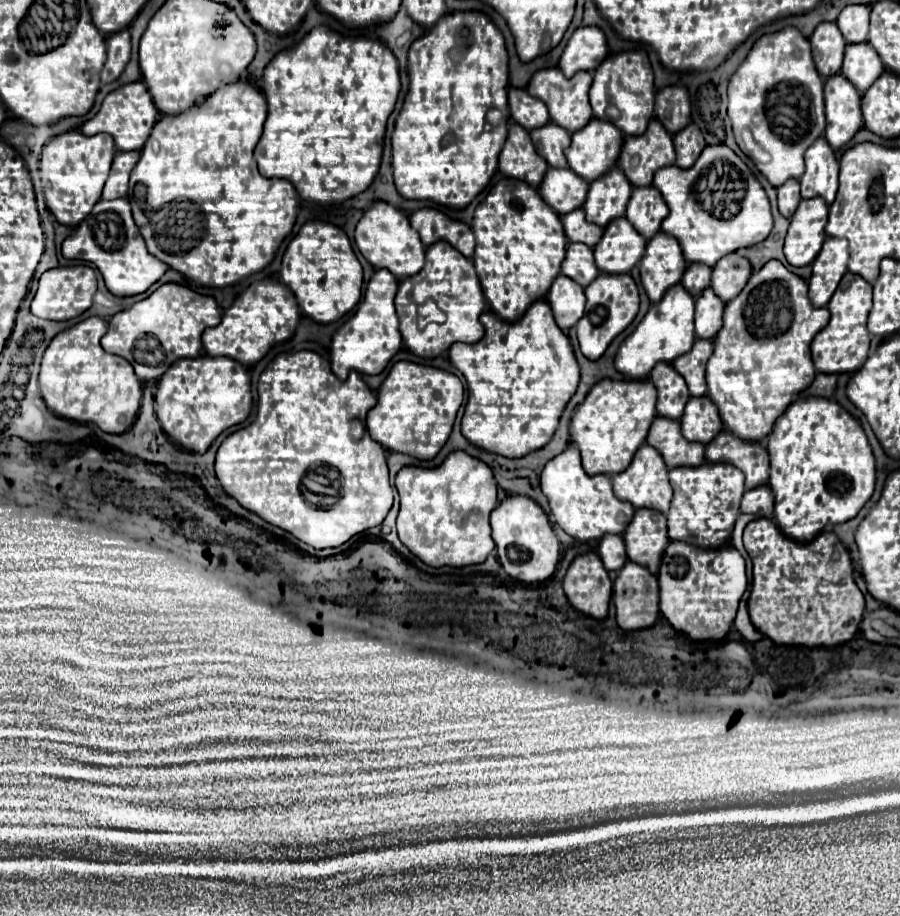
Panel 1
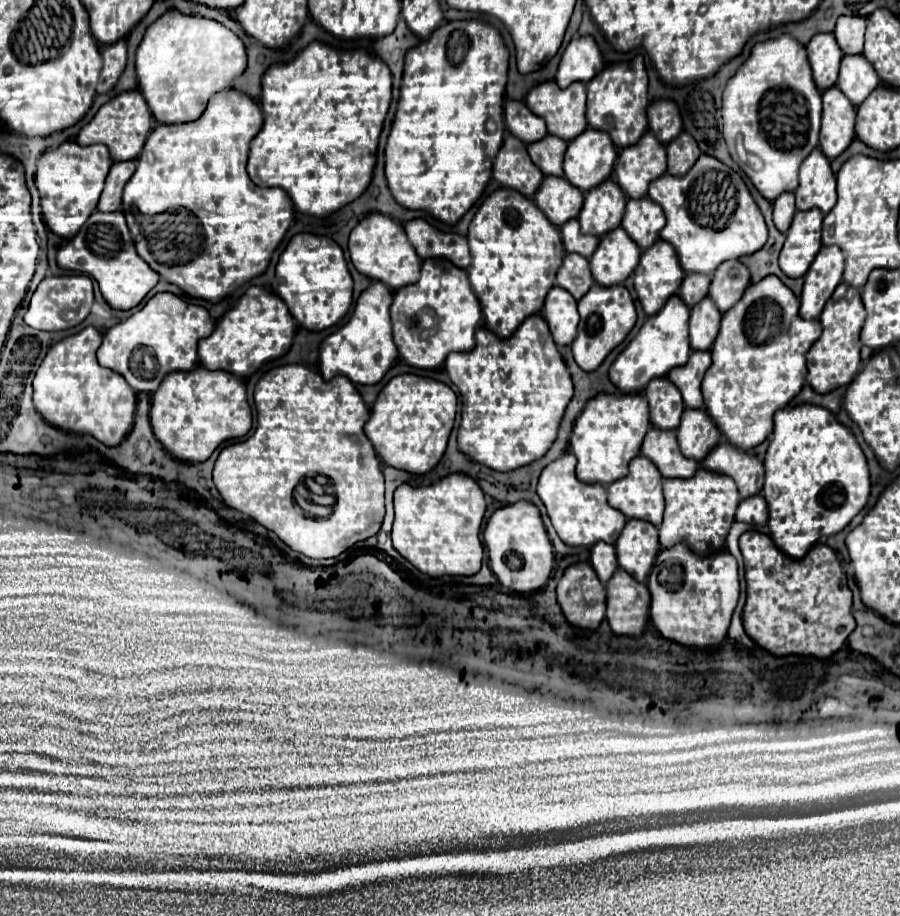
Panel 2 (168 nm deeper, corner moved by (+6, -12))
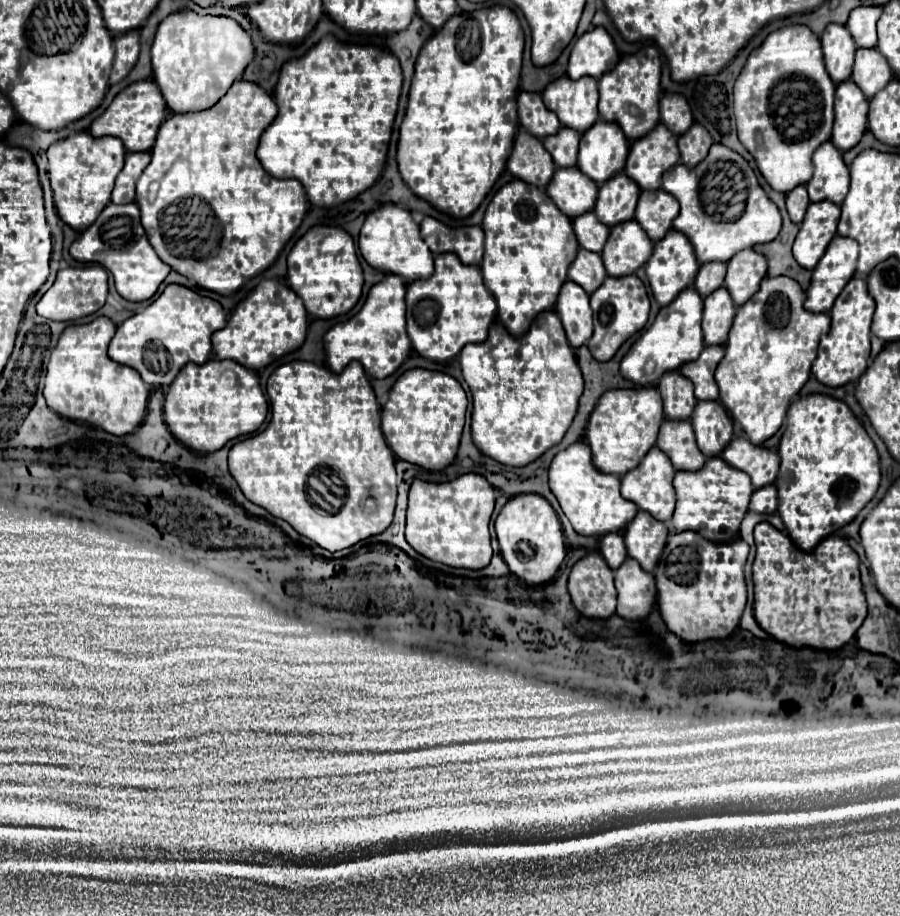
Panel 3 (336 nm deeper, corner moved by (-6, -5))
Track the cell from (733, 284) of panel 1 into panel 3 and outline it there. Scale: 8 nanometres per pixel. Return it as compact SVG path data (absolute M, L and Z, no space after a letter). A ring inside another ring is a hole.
M744 249L728 261L726 289L730 291L736 305L746 303L760 287L760 281L766 275L766 257L754 249Z

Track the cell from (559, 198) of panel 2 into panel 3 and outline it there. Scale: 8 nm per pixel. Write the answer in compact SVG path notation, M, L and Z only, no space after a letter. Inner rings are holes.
M568 167L568 169L556 169L546 191L550 199L556 203L556 207L564 215L574 219L594 209L598 185L590 177L582 175L578 167Z

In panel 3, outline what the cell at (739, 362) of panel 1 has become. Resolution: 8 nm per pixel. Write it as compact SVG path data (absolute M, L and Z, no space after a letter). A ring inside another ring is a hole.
M764 277L760 291L754 293L744 305L738 307L730 337L726 343L726 355L716 369L716 383L720 387L720 401L734 421L738 421L754 445L762 445L782 425L786 409L792 397L804 387L810 377L810 367L816 359L820 337L830 329L828 313L810 313L804 309L806 293L798 281L790 277Z

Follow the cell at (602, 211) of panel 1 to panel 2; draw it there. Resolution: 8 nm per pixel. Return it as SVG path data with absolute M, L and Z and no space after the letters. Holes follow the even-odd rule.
M606 180L584 196L584 206L578 216L582 232L602 236L620 226L626 208L626 194L614 180Z

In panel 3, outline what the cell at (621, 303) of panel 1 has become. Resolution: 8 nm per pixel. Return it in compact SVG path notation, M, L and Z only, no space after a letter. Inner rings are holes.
M636 275L608 277L590 295L590 307L594 311L594 335L588 341L588 349L596 361L610 361L618 351L618 347L646 325L648 313L650 313L646 287Z

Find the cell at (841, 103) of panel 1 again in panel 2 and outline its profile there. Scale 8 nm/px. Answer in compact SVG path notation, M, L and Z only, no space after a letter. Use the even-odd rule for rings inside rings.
M836 86L826 90L822 94L822 100L824 100L824 110L822 110L820 148L830 160L834 160L854 140L856 108Z

